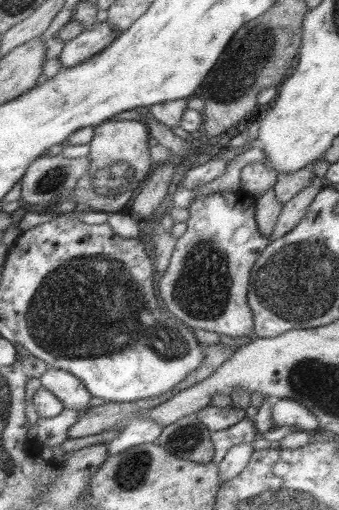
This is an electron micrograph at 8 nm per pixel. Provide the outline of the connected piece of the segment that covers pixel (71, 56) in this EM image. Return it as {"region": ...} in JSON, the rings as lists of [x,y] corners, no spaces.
{"region":[[[107,20],[95,23],[92,29],[82,31],[78,36],[62,45],[62,50],[57,55],[61,69],[84,63],[93,55],[104,50],[118,34],[120,32],[110,30]]]}

